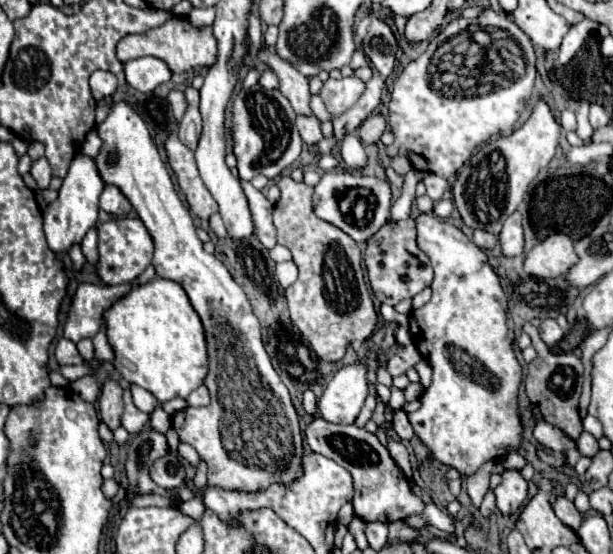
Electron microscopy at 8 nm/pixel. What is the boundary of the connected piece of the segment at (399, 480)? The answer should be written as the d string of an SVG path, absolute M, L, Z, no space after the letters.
M322 417L312 419L306 429L306 443L314 453L320 453L338 465L342 465L354 479L354 515L362 521L380 521L392 523L400 521L408 515L422 513L424 503L410 489L408 479L402 469L394 463L388 449L380 443L380 439L356 425L334 425Z

